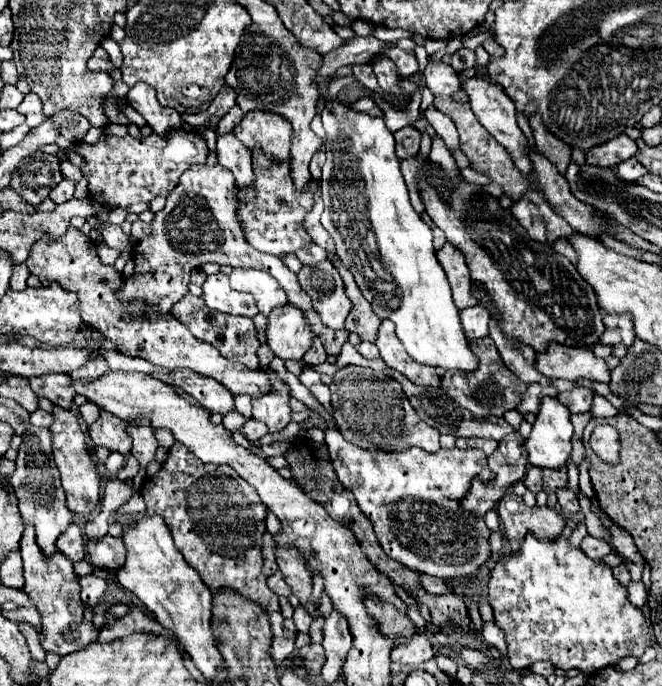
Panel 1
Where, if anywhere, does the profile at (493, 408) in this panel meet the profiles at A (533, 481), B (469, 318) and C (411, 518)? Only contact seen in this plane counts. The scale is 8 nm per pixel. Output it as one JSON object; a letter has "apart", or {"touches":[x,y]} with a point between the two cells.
{"A":"apart","B":{"touches":[479,338]},"C":"apart"}

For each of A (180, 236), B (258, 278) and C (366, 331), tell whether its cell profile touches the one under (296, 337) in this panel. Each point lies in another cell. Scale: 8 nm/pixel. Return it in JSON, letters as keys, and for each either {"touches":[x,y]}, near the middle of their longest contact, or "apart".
{"A":{"touches":[304,317]},"B":{"touches":[274,309]},"C":"apart"}

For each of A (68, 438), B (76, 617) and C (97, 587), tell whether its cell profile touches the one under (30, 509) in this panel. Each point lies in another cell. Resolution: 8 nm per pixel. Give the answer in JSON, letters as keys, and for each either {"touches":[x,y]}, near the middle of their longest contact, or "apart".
{"A":{"touches":[58,474]},"B":{"touches":[37,543]},"C":"apart"}

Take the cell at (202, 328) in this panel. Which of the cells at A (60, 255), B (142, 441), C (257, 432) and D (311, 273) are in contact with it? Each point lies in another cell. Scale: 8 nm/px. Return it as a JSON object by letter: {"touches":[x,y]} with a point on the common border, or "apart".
{"A":{"touches":[211,344]},"B":"apart","C":"apart","D":"apart"}

